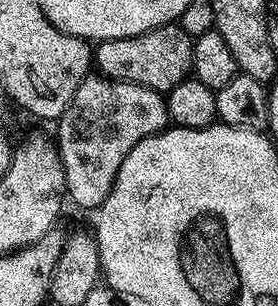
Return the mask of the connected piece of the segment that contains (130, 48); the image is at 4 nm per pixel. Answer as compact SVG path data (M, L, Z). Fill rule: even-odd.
M178 22L167 23L133 37L102 40L94 48L93 63L98 74L103 77L166 93L191 75L194 44L195 40L179 27Z

